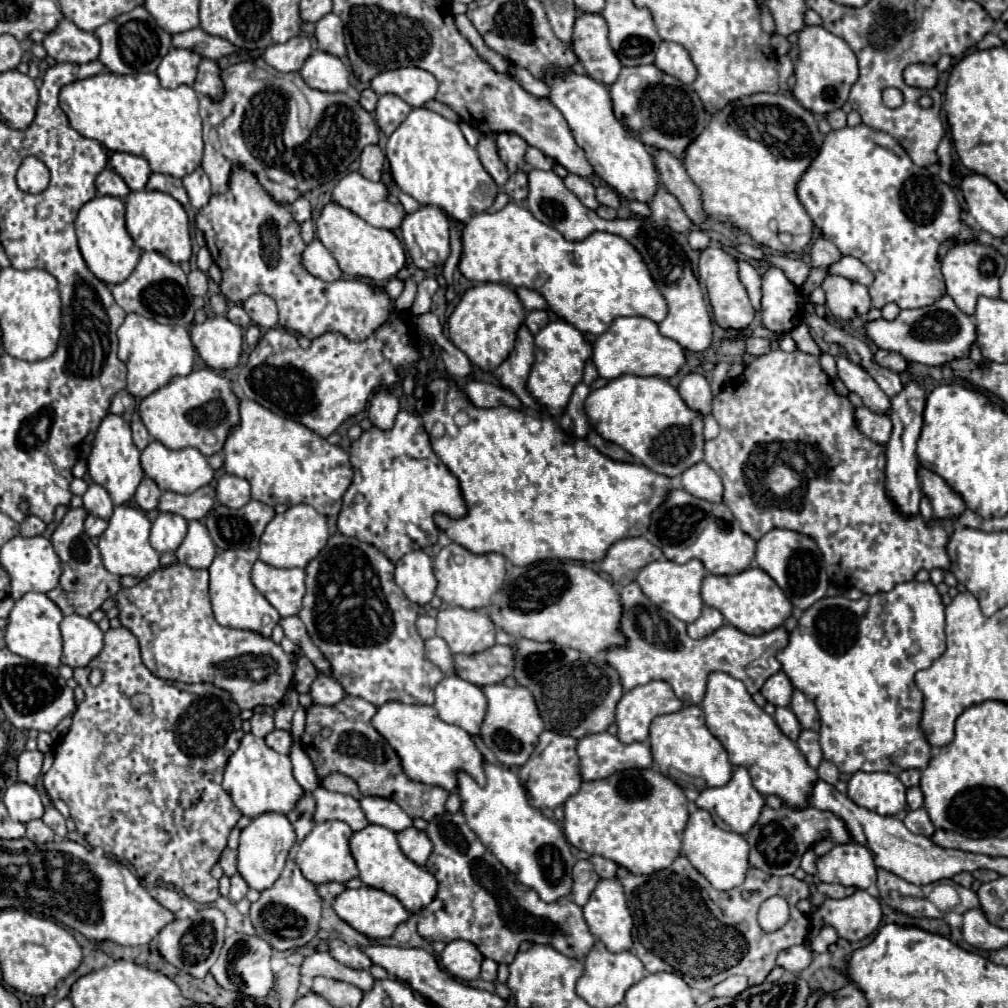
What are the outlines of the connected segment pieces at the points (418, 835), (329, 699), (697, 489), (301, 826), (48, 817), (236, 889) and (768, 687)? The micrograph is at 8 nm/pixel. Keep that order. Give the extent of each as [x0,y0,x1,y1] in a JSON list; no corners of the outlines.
[[397,828,433,866],[311,676,347,706],[681,462,723,502],[287,792,315,844],[41,804,67,838],[229,874,249,902],[761,672,793,706]]

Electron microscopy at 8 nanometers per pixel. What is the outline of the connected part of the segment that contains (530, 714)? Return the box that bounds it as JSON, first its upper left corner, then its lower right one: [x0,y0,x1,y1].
[479,684,545,766]

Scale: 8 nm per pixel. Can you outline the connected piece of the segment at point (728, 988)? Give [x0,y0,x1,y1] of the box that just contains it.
[713,976,751,998]

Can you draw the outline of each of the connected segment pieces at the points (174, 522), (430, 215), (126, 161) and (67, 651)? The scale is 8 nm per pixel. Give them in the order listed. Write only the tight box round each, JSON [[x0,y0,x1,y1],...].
[[151,512,187,552],[401,206,449,270],[109,152,151,190],[63,614,103,666]]

